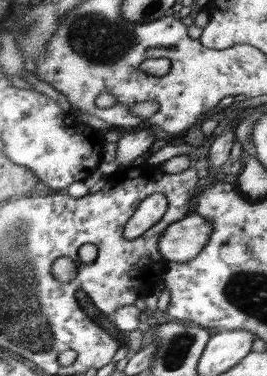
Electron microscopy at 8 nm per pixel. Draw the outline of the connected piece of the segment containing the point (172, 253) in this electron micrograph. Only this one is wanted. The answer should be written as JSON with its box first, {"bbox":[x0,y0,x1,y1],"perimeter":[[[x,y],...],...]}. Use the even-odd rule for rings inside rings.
{"bbox":[159,212,213,263],"perimeter":[[[191,212],[185,218],[173,222],[159,235],[159,253],[165,259],[177,263],[193,260],[209,241],[211,231],[213,228],[207,218]]]}

